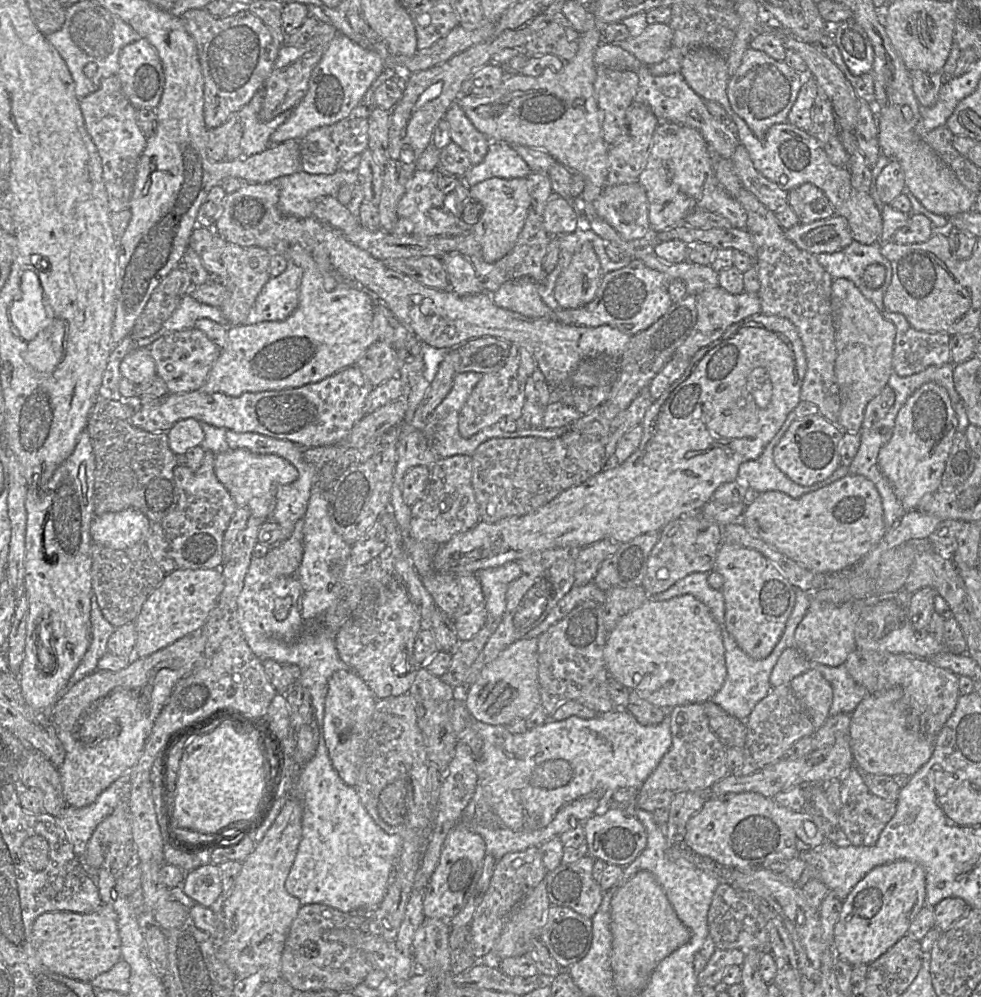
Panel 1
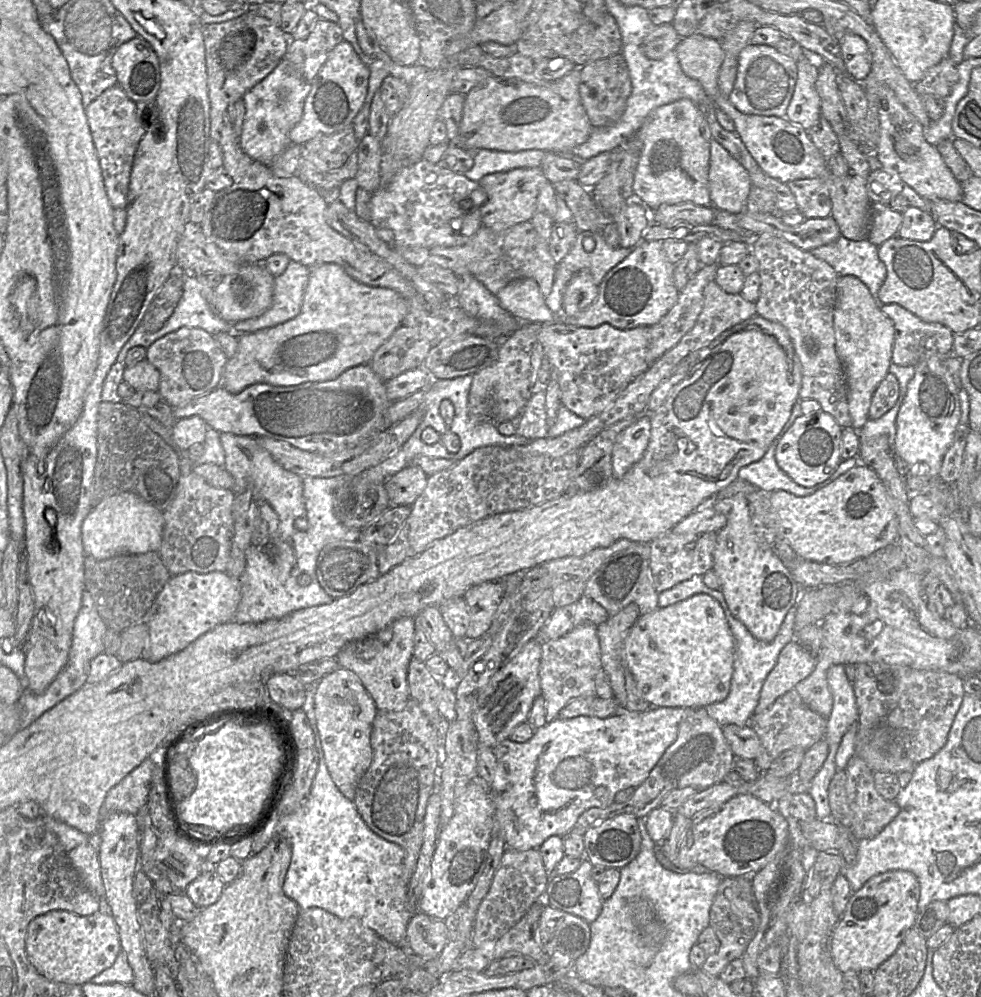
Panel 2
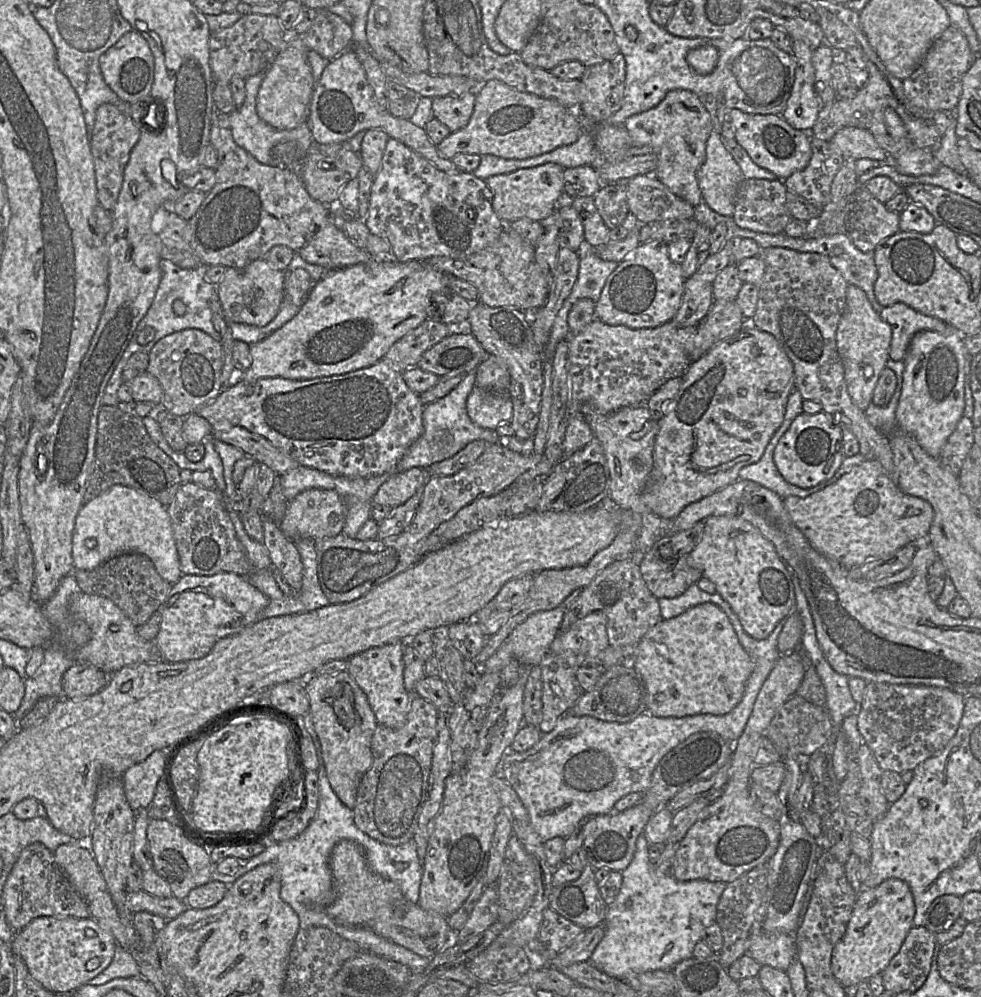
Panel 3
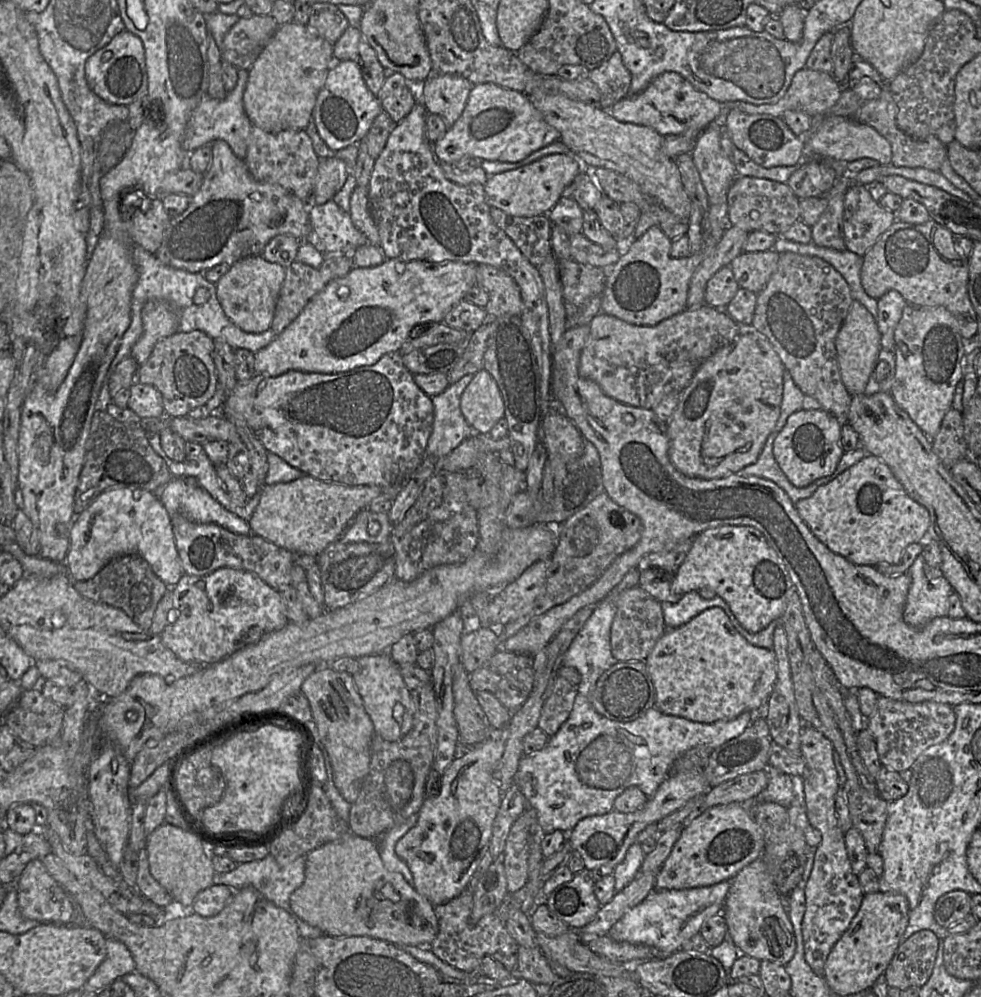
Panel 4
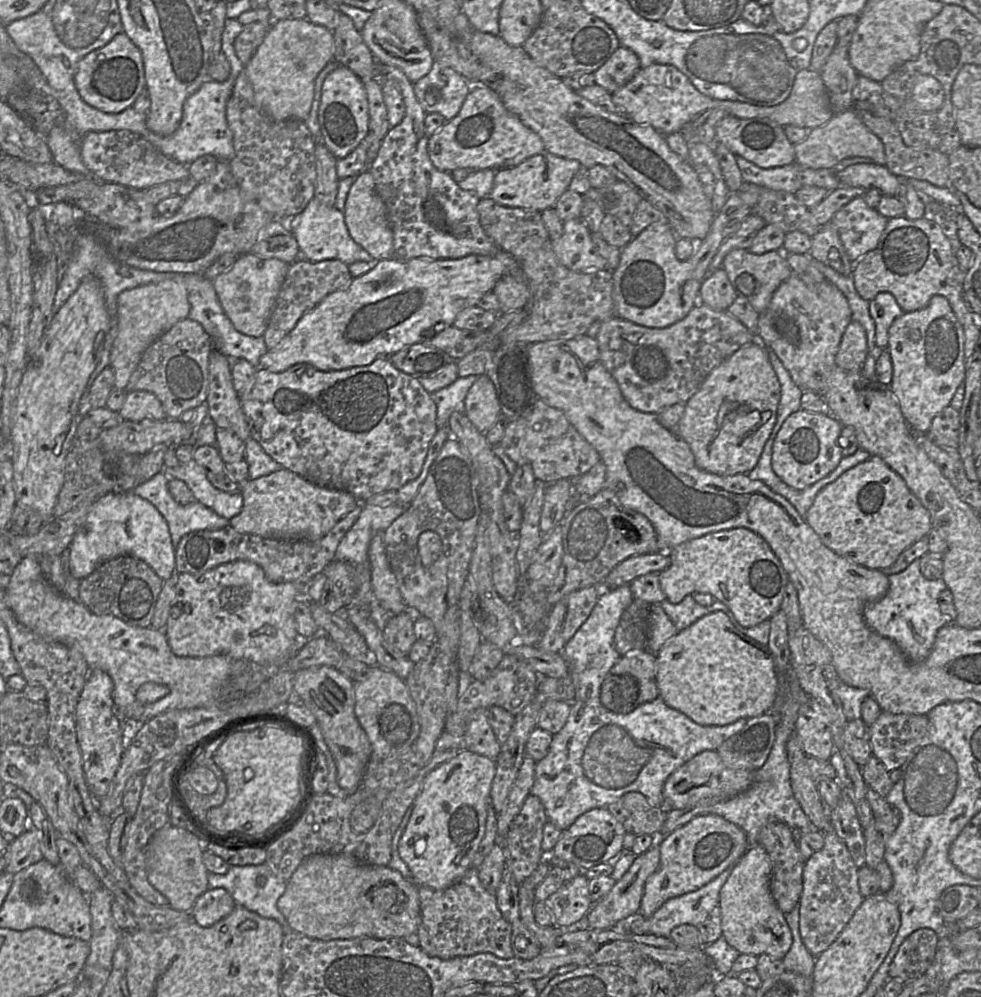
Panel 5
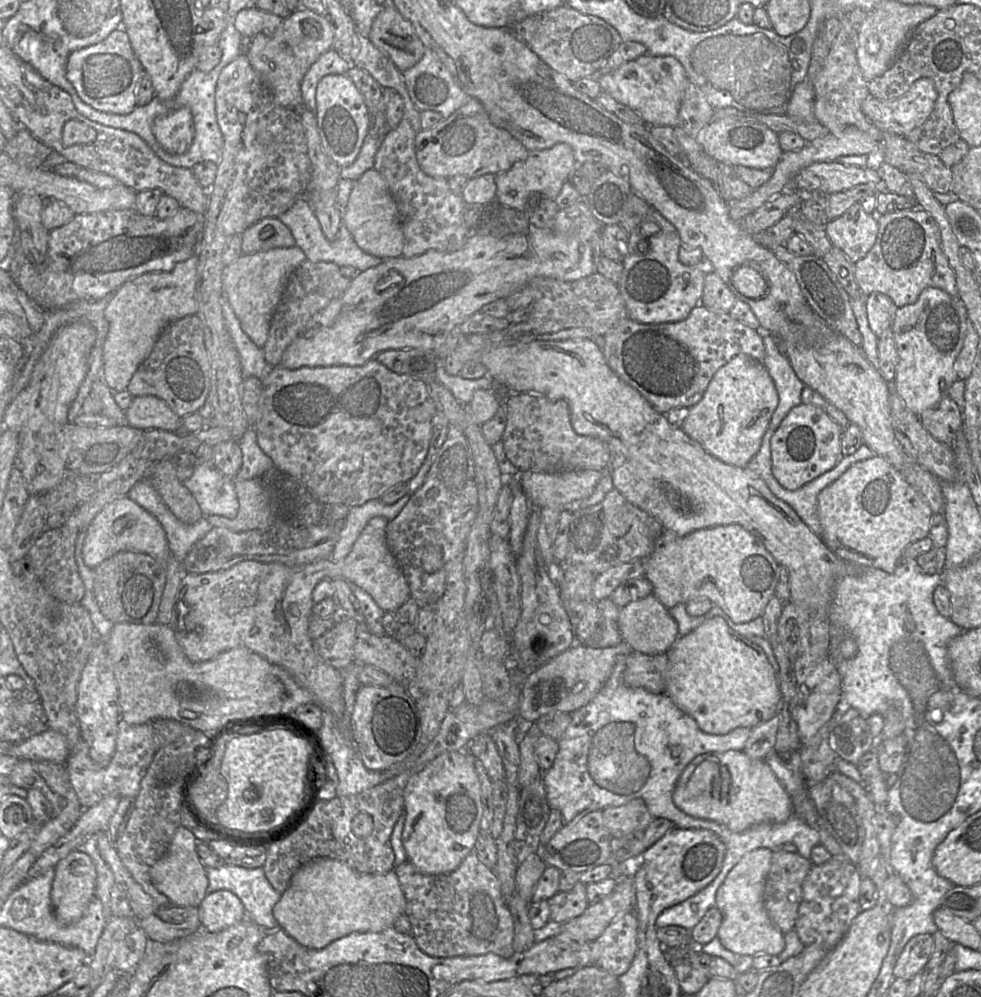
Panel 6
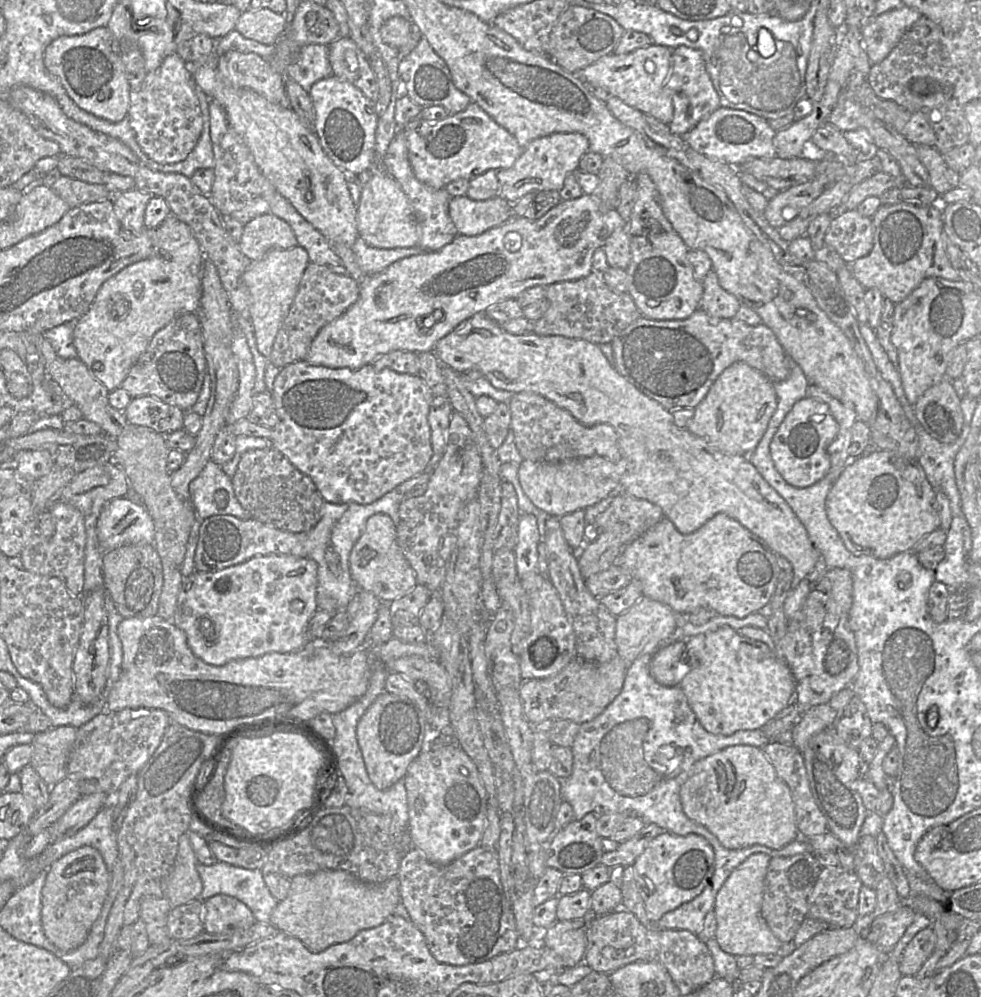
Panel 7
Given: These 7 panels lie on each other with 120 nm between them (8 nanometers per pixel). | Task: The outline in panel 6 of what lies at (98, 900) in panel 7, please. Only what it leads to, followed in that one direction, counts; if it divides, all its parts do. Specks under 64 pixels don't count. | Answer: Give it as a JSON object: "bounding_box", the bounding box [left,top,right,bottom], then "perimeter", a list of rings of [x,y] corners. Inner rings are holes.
{"bounding_box":[50,850,96,925],"perimeter":[[[72,850],[54,867],[50,898],[58,923],[70,925],[80,920],[95,895],[96,869],[90,856]]]}

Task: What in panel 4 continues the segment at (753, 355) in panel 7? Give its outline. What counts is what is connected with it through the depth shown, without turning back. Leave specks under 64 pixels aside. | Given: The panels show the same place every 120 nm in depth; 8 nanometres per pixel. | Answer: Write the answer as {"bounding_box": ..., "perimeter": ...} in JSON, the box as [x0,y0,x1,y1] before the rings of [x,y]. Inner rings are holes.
{"bounding_box":[579,305,742,409],"perimeter":[[[709,305],[685,309],[655,326],[630,324],[601,312],[590,323],[590,334],[580,356],[579,373],[596,382],[607,396],[623,404],[653,409],[668,394],[681,392],[704,361],[733,342],[740,333],[742,327],[724,309]]]}

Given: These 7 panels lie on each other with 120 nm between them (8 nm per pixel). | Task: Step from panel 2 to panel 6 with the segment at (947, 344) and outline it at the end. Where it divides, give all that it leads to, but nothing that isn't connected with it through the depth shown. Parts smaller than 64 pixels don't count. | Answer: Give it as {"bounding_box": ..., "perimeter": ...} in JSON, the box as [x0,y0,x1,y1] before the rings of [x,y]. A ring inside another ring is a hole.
{"bounding_box":[864,292,897,337],"perimeter":[[[878,292],[865,296],[864,302],[869,327],[878,337],[883,331],[892,327],[897,307],[889,296]]]}

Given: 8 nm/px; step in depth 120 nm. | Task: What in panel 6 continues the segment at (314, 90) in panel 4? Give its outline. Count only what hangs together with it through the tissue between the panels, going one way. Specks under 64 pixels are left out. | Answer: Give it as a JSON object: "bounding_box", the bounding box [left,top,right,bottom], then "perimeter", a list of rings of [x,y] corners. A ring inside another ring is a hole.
{"bounding_box":[245,6,334,109],"perimeter":[[[300,6],[297,10],[291,12],[287,18],[283,19],[281,25],[272,35],[260,33],[251,38],[245,53],[263,84],[271,92],[274,101],[286,108],[301,109],[304,107],[301,94],[303,77],[311,65],[315,63],[323,53],[333,48],[334,36],[334,28],[327,16],[317,14],[312,10]]]}

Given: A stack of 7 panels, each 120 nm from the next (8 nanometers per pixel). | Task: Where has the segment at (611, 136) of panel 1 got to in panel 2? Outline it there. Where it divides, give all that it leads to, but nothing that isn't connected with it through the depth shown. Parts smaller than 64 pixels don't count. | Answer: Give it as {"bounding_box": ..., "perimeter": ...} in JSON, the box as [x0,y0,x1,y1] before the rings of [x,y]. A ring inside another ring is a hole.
{"bounding_box":[579,53,632,128],"perimeter":[[[622,53],[580,67],[579,92],[593,128],[608,127],[617,123],[632,92],[629,68]]]}

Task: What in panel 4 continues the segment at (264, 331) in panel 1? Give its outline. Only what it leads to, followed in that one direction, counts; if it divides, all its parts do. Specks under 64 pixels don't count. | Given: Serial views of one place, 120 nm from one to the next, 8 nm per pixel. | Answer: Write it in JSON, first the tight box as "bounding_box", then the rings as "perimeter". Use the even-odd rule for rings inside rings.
{"bounding_box":[254,259,478,376],"perimeter":[[[386,259],[382,264],[373,267],[359,268],[353,266],[347,275],[331,281],[323,290],[313,296],[292,323],[290,323],[279,335],[275,336],[266,347],[254,354],[255,372],[256,374],[264,374],[268,376],[279,376],[290,370],[319,374],[337,374],[351,371],[362,366],[374,365],[384,355],[399,354],[400,349],[410,338],[410,333],[415,326],[443,322],[444,317],[452,307],[464,299],[467,292],[477,284],[477,265],[478,264],[463,262],[434,263],[425,260],[403,261],[400,259]]]}

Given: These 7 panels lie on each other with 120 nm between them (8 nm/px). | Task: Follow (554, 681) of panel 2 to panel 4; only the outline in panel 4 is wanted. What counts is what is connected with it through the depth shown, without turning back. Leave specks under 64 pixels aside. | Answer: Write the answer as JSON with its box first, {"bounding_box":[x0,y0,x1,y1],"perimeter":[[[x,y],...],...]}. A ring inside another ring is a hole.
{"bounding_box":[538,675,577,737],"perimeter":[[[557,675],[551,695],[545,701],[538,720],[538,728],[549,737],[556,734],[567,720],[577,695],[576,686]]]}

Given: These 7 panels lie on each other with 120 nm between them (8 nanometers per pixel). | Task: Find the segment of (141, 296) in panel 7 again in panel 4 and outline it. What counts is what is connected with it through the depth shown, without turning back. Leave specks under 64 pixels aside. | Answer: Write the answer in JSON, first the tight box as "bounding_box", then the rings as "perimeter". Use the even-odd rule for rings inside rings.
{"bounding_box":[130,300,179,364],"perimeter":[[[151,300],[141,311],[142,335],[131,349],[130,357],[144,364],[161,339],[174,334],[179,325],[179,312],[170,304]]]}

